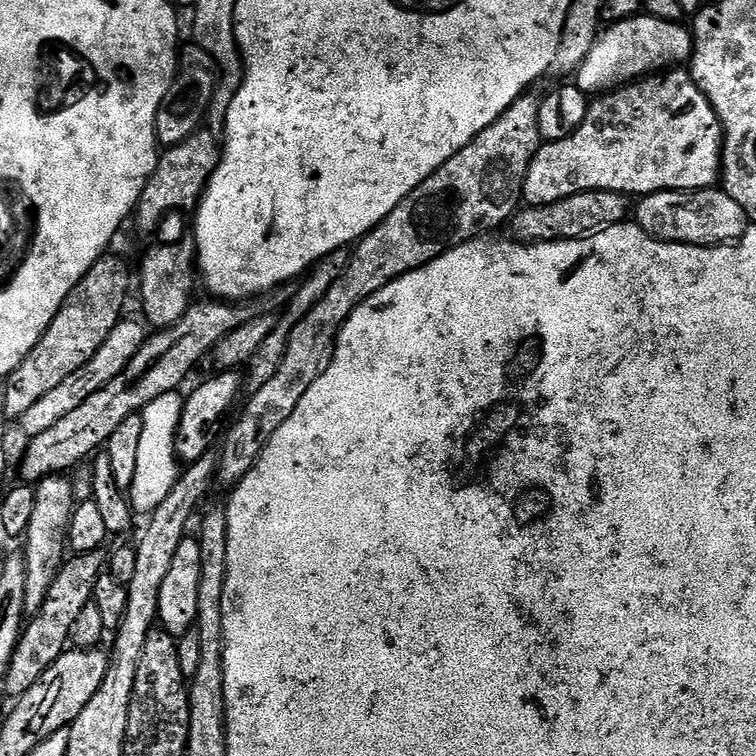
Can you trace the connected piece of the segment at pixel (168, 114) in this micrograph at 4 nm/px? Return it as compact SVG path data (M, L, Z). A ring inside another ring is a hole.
M194 42L186 44L178 52L178 71L172 89L166 94L156 115L156 139L164 148L186 142L186 138L190 138L205 123L208 107L212 105L212 95L216 93L218 73L214 58L210 58L210 54Z

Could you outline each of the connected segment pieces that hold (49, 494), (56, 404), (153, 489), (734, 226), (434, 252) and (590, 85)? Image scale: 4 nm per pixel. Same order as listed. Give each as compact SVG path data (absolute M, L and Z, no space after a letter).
M67 475L51 476L35 485L34 511L30 518L30 526L23 537L22 555L26 562L26 602L25 613L35 614L42 610L47 594L54 585L56 575L66 560L66 541L68 527L72 521L72 511L76 509L78 497L68 481Z
M121 319L120 323L114 326L114 330L110 330L110 338L106 338L106 342L98 350L98 354L94 354L94 358L90 358L90 362L86 362L86 366L82 366L82 370L74 370L74 374L70 374L70 378L66 378L66 382L62 382L62 386L50 390L50 394L46 394L46 398L42 398L42 402L30 406L30 410L26 410L26 414L20 416L18 427L25 432L25 437L31 438L42 434L42 430L50 430L50 426L54 426L54 422L59 422L60 419L66 418L66 414L78 410L78 406L82 406L82 402L86 402L86 398L90 398L92 394L98 394L98 390L102 390L110 382L114 382L114 378L118 378L118 374L122 374L122 370L126 370L126 366L130 366L134 354L138 354L138 350L146 339L145 325L139 319L137 320Z
M162 394L162 398L154 398L150 406L142 413L142 442L138 445L138 470L134 474L134 482L130 489L130 503L137 513L150 514L170 494L178 475L178 457L176 454L176 427L180 424L180 408L174 406L173 394Z
M719 187L703 188L693 192L655 192L639 197L634 204L634 222L655 240L667 244L689 244L714 248L735 244L748 233L750 221L746 210Z
M525 94L508 107L502 115L495 120L486 130L476 135L475 140L466 145L454 158L450 158L430 178L426 178L412 191L398 207L389 214L379 226L372 229L363 240L351 249L348 265L344 273L330 286L327 294L318 301L305 316L300 319L290 330L290 338L286 346L286 358L282 358L282 366L278 366L278 374L262 386L262 390L252 392L244 414L237 420L232 430L223 437L224 449L218 452L218 480L219 483L235 486L250 469L258 462L262 450L274 438L278 426L294 414L298 402L302 402L302 394L312 388L319 376L326 374L330 362L334 358L336 338L340 334L340 327L354 314L354 310L366 298L378 294L390 282L402 278L416 268L434 262L444 251L449 248L462 246L468 240L475 240L485 234L492 234L495 228L500 228L509 223L516 215L522 204L524 194L524 179L528 173L530 162L542 143L538 130L538 112L541 97L539 95Z
M641 14L617 24L609 24L601 31L596 37L590 54L586 54L586 62L582 62L580 69L574 73L574 84L585 94L615 92L617 88L625 87L641 78L687 65L691 59L692 33L683 23L675 24L657 16Z

